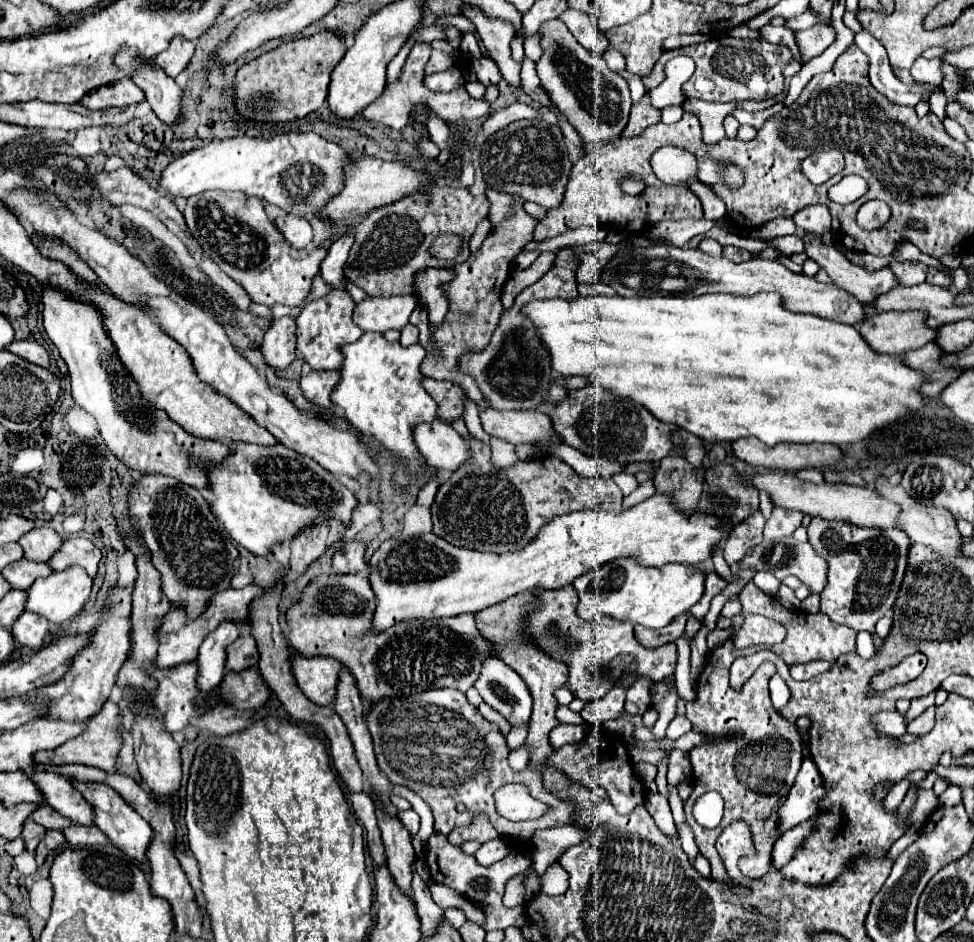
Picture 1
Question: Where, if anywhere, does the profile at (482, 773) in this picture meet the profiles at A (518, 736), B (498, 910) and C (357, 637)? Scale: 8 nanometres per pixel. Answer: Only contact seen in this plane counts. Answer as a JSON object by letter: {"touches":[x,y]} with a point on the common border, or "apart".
{"A":{"touches":[506,745]},"B":{"touches":[519,847]},"C":{"touches":[416,692]}}

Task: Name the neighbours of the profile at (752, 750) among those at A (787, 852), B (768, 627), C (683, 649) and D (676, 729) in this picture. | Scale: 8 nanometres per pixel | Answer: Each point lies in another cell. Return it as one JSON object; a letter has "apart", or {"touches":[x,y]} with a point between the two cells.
{"A":{"touches":[771,852]},"B":{"touches":[734,645]},"C":{"touches":[696,693]},"D":{"touches":[689,721]}}

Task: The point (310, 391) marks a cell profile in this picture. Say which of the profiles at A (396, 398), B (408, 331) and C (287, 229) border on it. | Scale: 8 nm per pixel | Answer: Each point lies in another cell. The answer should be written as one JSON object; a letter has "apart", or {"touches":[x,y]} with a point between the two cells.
{"A":{"touches":[334,389]},"B":"apart","C":"apart"}

